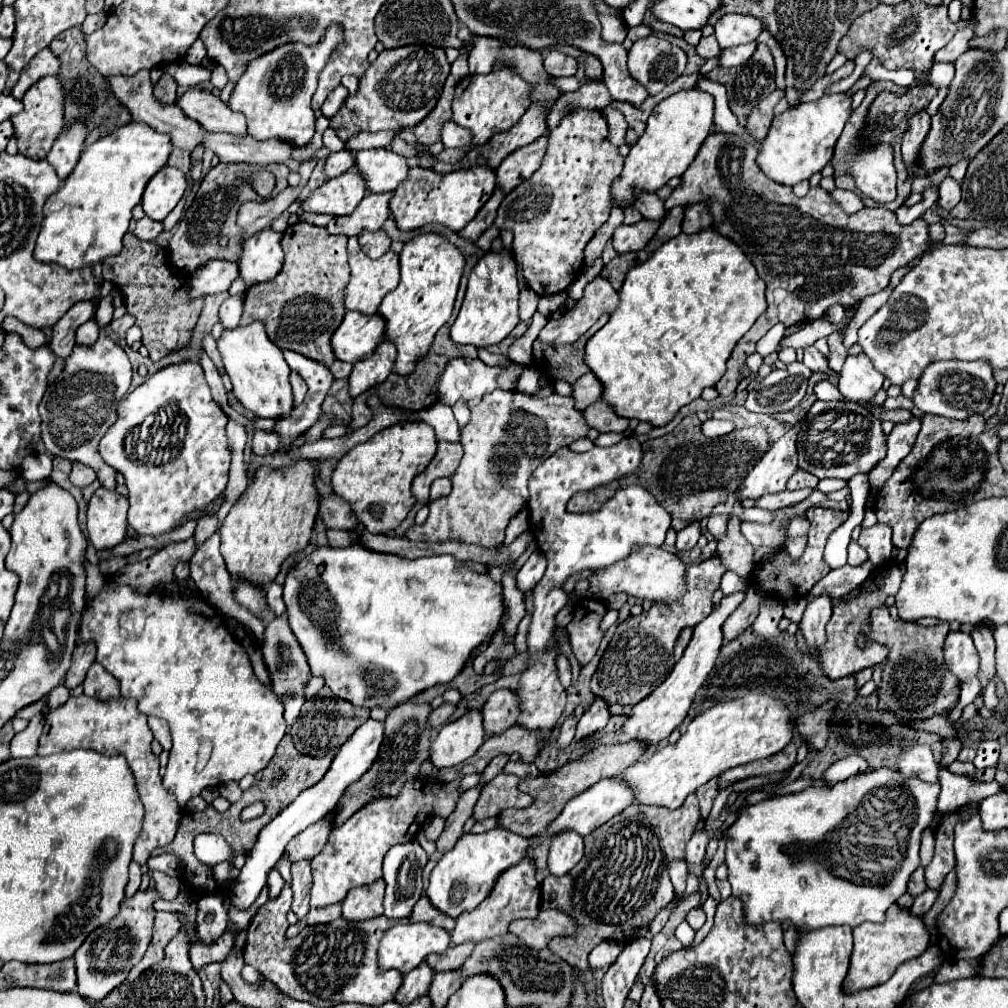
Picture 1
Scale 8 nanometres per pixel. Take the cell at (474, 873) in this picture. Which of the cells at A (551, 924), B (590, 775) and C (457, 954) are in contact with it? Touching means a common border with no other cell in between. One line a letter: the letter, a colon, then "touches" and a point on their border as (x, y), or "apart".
A: apart
B: touches (512, 832)
C: apart

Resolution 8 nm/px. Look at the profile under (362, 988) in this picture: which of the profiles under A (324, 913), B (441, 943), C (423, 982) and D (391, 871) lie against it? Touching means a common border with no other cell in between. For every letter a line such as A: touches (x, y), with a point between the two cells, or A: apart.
A: touches (322, 925)
B: touches (376, 954)
C: touches (398, 987)
D: touches (388, 917)

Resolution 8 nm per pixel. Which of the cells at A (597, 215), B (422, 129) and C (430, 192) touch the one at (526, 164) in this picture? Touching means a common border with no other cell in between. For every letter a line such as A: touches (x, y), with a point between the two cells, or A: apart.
A: touches (533, 172)
B: apart
C: touches (494, 179)

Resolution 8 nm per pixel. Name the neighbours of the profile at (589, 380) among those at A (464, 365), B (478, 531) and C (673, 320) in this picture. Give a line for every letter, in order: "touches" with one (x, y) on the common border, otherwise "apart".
A: apart
B: touches (574, 405)
C: touches (598, 381)

